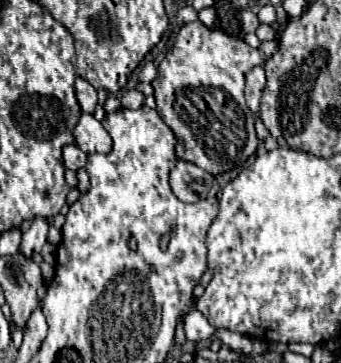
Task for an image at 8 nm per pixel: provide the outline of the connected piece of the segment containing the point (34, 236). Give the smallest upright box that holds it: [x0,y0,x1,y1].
[19,217,49,259]

